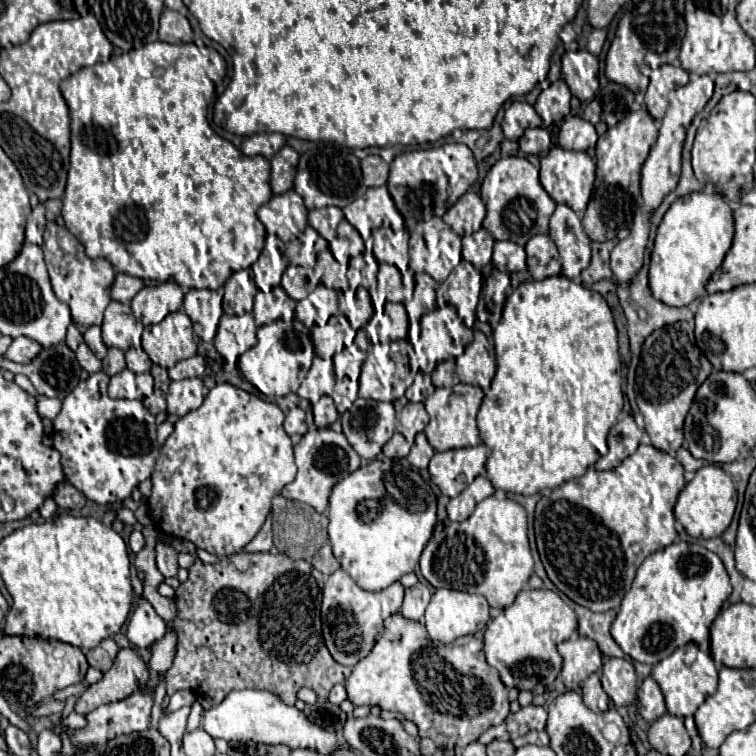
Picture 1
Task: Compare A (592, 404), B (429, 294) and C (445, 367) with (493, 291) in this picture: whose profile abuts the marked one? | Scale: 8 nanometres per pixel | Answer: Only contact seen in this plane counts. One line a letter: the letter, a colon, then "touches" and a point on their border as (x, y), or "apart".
A: touches (502, 309)
B: apart
C: apart

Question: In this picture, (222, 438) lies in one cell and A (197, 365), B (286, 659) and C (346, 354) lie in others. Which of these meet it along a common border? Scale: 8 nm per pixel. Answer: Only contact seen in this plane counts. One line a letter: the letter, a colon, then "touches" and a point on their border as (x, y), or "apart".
A: apart
B: touches (231, 555)
C: apart

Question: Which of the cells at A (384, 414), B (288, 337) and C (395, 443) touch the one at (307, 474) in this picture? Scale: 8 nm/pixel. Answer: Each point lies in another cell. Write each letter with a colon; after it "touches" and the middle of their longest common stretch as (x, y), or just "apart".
A: touches (351, 445)
B: apart
C: apart

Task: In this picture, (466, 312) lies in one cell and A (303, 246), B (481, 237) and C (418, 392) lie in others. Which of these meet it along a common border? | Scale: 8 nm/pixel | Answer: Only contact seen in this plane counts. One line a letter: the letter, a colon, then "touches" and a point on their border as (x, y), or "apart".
A: apart
B: touches (472, 264)
C: apart

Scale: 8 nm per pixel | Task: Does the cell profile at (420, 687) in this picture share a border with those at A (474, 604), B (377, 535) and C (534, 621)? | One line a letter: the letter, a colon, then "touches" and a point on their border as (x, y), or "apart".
A: touches (443, 643)
B: apart
C: touches (491, 665)

